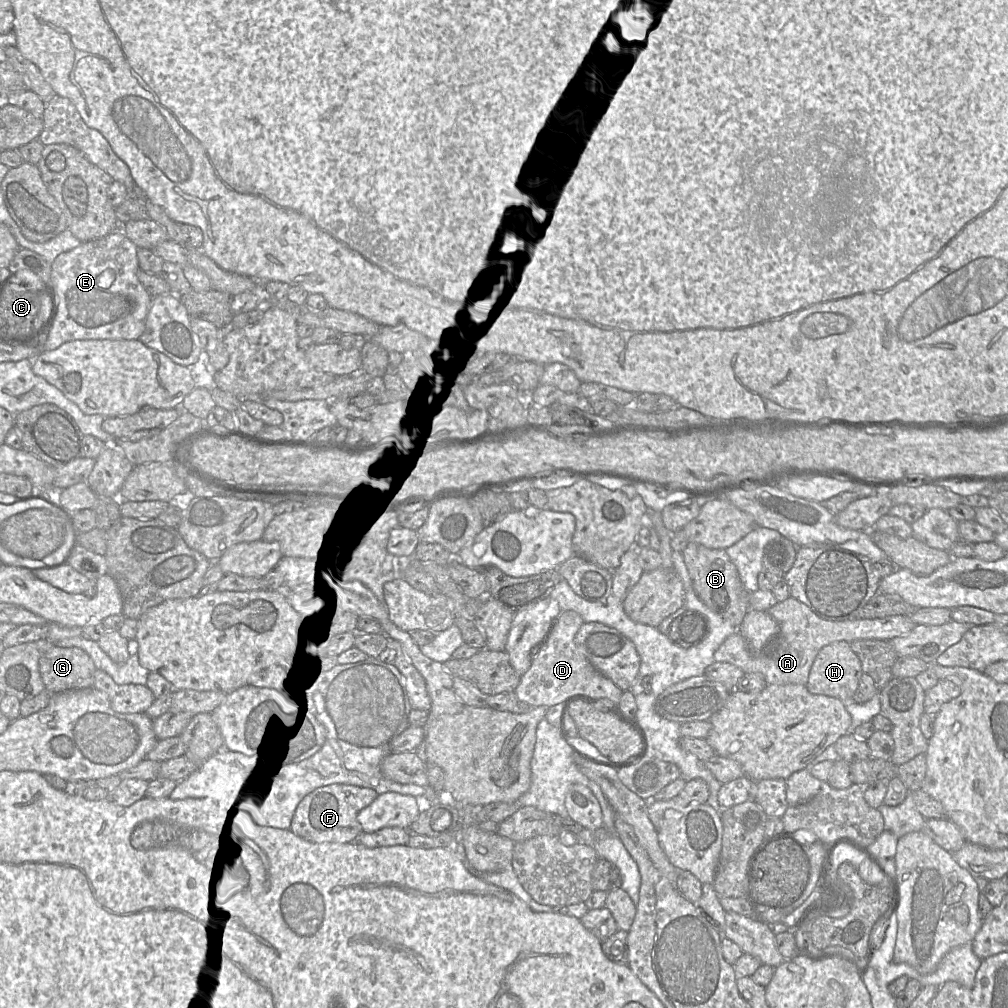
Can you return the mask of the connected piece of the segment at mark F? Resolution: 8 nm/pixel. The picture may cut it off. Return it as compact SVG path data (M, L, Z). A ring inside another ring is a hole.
M330 784L307 794L297 805L290 830L297 836L314 843L351 843L362 833L358 813L369 806L378 794L372 788L349 784Z

